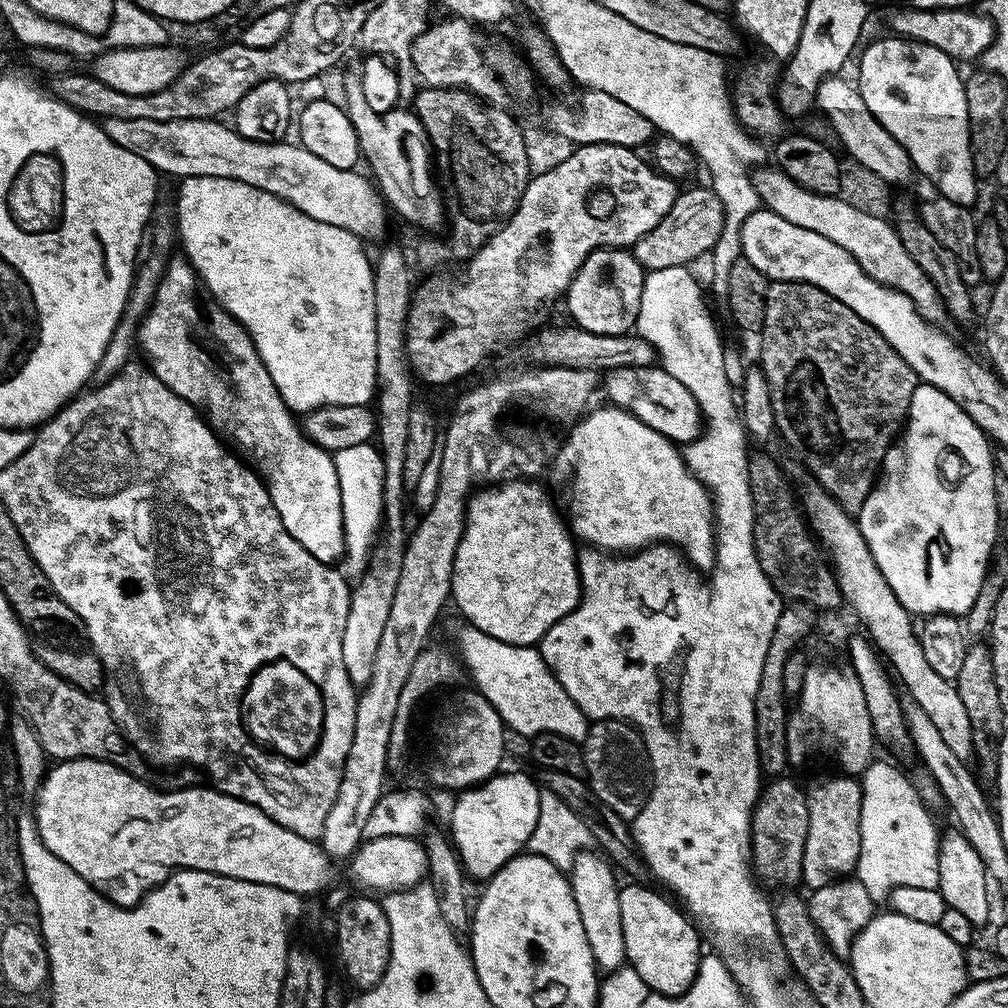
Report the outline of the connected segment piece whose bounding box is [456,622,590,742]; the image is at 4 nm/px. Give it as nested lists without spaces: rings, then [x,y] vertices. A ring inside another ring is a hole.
[[[464,622],[461,625],[456,632],[456,644],[460,647],[460,656],[464,659],[473,682],[476,683],[475,691],[485,696],[494,710],[498,710],[511,731],[513,728],[525,738],[537,736],[539,732],[562,734],[577,742],[588,737],[588,717],[576,705],[574,698],[566,694],[558,678],[554,678],[539,647],[498,642],[498,638],[490,638],[490,634],[478,630],[472,624]]]

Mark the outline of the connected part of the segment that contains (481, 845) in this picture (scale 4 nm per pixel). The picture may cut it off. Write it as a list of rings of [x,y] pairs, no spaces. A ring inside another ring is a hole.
[[[504,770],[457,795],[460,797],[452,804],[450,840],[465,873],[473,881],[488,881],[506,862],[527,849],[530,834],[534,834],[538,822],[540,791],[526,773]]]

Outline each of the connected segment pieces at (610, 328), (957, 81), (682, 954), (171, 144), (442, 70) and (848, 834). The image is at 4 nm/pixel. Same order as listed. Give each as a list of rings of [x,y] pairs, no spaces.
[[[599,248],[594,250],[582,262],[582,266],[576,271],[576,276],[570,282],[566,293],[568,300],[568,312],[572,315],[571,323],[582,331],[598,335],[626,335],[636,327],[638,310],[642,306],[642,286],[646,270],[636,260],[631,251],[623,248]]]
[[[888,34],[885,40],[876,40],[860,56],[860,80],[858,87],[870,114],[878,118],[880,125],[900,143],[912,160],[917,173],[928,176],[939,195],[951,204],[971,205],[976,196],[978,177],[972,169],[972,155],[968,141],[968,115],[966,114],[965,77],[960,76],[957,61],[942,50],[917,40]]]
[[[640,882],[628,883],[632,884],[624,884],[620,888],[619,903],[627,963],[638,970],[642,982],[646,982],[653,993],[681,996],[698,974],[702,955],[701,933],[697,925],[667,895],[659,896],[654,889],[643,888]]]
[[[110,118],[103,121],[104,133],[122,150],[130,150],[130,154],[138,154],[138,158],[146,158],[157,173],[175,178],[185,176],[205,176],[206,178],[230,178],[238,182],[246,182],[246,186],[258,186],[258,190],[266,190],[266,194],[274,194],[282,198],[290,206],[302,210],[310,218],[318,222],[326,222],[330,226],[338,226],[342,230],[350,230],[350,234],[360,237],[361,241],[376,240],[388,228],[389,209],[375,183],[367,175],[359,176],[359,171],[347,168],[338,170],[338,166],[330,166],[330,162],[322,162],[315,154],[310,154],[299,143],[293,142],[254,142],[250,138],[242,138],[235,127],[228,128],[219,119],[211,120],[175,120],[174,122],[154,122],[150,118]]]
[[[444,18],[428,26],[413,43],[413,66],[419,79],[429,88],[462,88],[485,102],[500,102],[506,87],[488,64],[485,53],[476,41],[477,29],[469,21]]]
[[[837,774],[820,780],[807,789],[810,826],[802,858],[802,880],[815,890],[835,880],[851,877],[860,857],[860,819],[862,790],[860,780],[847,774]]]

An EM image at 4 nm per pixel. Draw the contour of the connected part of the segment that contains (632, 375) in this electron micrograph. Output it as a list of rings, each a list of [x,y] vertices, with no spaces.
[[[653,365],[626,366],[609,371],[602,380],[602,392],[609,396],[615,407],[626,410],[638,418],[638,422],[646,422],[650,430],[658,430],[666,439],[677,446],[683,446],[696,439],[702,431],[702,417],[698,402],[694,402],[694,394],[674,378],[664,368]]]

